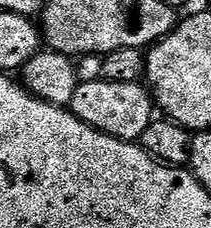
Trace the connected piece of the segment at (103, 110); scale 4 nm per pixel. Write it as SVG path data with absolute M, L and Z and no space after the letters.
M102 79L80 80L69 108L74 117L81 119L81 123L118 141L134 142L142 138L145 127L149 127L157 113L157 106L146 84L109 83Z

